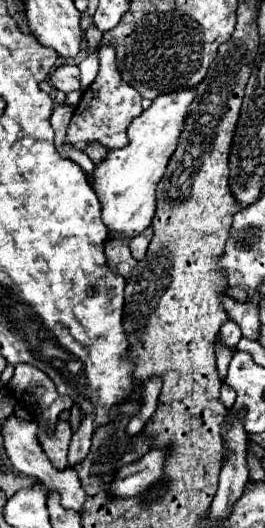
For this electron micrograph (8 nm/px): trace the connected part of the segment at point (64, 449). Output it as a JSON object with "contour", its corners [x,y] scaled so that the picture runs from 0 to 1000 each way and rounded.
{"contour":[[[249,797],[211,801],[211,816],[196,828],[181,828],[181,820],[166,820],[166,809],[151,809],[151,816],[143,816],[143,835],[211,888],[257,884],[264,828],[272,828],[272,813],[264,813],[264,801],[249,801]]]}

